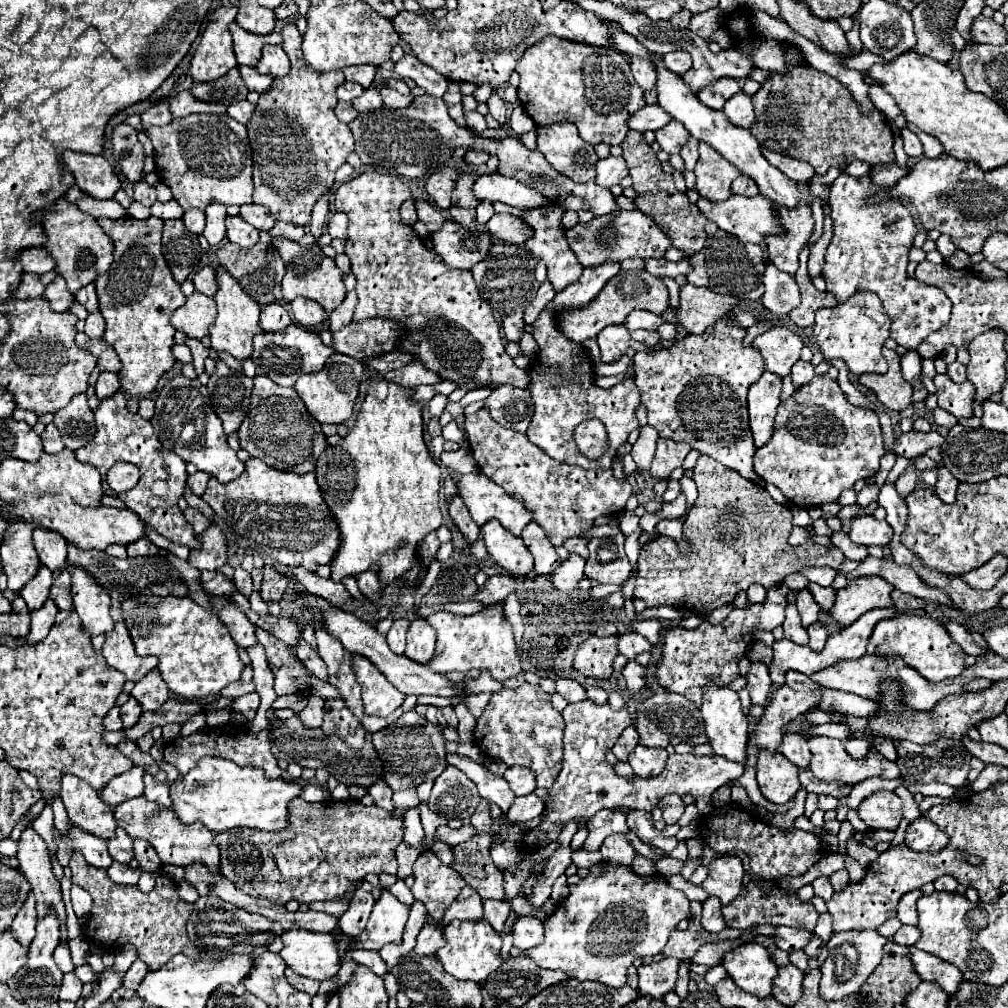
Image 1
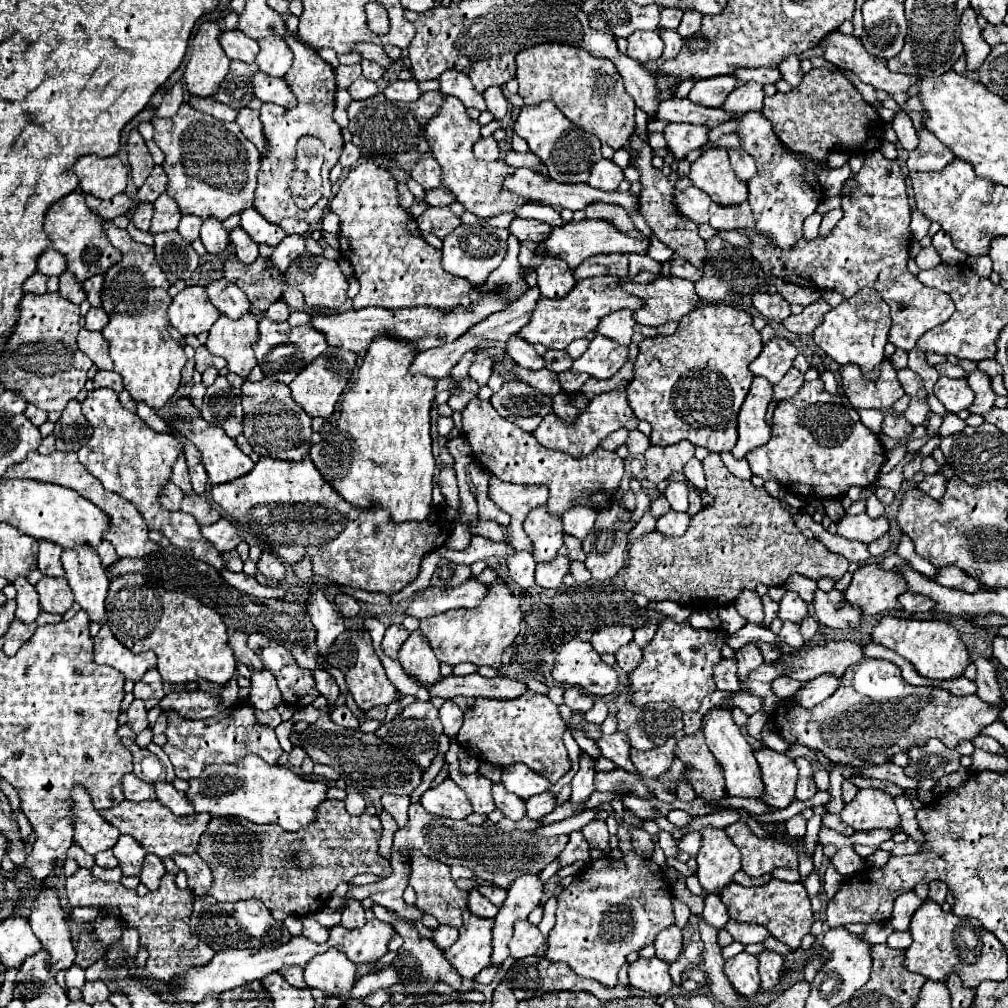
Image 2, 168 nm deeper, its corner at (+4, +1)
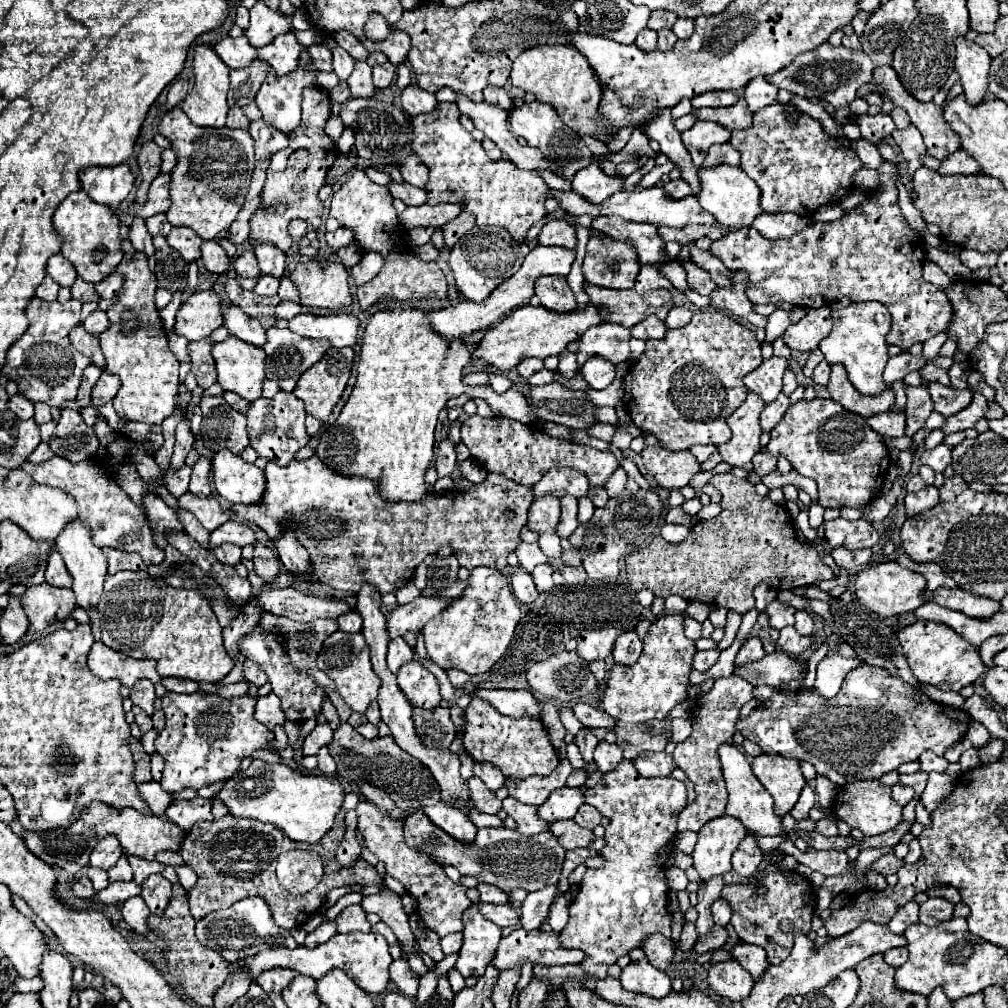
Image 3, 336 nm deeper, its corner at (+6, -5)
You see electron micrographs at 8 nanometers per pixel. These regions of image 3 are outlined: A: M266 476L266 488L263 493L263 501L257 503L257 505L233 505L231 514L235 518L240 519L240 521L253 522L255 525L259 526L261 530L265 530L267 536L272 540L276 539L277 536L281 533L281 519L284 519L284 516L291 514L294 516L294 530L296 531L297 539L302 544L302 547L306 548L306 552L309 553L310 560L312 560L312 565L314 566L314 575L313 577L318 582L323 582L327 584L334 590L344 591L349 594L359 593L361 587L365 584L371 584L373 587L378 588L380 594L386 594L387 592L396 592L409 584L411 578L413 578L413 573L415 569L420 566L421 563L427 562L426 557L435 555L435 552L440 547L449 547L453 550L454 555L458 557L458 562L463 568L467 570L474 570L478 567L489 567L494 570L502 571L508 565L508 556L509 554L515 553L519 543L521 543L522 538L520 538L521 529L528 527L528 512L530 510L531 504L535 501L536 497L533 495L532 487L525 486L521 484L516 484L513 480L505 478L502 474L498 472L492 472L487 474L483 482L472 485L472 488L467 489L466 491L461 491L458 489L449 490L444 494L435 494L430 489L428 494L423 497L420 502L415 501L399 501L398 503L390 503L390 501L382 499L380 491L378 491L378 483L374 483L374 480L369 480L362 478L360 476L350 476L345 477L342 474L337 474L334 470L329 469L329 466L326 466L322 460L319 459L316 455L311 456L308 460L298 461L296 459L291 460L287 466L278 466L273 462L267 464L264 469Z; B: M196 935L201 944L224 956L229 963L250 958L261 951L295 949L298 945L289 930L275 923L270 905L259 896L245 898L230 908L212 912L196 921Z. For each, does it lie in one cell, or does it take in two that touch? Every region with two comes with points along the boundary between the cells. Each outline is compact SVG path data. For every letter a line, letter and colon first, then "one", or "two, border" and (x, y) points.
A: one
B: one

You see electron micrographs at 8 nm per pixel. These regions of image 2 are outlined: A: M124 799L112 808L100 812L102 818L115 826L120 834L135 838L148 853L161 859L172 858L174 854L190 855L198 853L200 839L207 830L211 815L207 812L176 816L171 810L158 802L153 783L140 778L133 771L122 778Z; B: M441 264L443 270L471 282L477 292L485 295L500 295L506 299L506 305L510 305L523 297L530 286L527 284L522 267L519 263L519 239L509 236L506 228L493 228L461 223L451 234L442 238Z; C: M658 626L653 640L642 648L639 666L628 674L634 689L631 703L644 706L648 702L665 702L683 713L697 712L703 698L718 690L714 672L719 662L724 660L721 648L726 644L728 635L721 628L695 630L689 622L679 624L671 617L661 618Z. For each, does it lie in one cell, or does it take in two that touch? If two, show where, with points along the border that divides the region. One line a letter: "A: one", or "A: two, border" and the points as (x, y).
A: two, border (124, 799), (134, 801), (156, 799)
B: two, border (509, 236), (501, 262), (488, 274), (484, 282), (476, 287)
C: one

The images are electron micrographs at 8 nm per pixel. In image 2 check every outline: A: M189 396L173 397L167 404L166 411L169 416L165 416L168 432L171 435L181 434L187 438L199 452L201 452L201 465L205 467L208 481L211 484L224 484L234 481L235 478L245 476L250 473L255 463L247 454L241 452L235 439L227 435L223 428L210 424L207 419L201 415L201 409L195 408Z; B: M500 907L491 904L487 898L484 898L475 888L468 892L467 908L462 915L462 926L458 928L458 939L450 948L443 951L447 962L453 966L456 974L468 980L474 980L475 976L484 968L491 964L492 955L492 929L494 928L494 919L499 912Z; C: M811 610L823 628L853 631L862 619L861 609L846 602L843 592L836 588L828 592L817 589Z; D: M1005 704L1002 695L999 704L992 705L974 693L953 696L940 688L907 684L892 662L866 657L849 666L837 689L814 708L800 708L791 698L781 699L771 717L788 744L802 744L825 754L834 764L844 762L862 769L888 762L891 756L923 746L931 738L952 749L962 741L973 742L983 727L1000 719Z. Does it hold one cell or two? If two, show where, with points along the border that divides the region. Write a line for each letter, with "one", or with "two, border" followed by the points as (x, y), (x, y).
A: one
B: two, border (466, 909), (481, 917), (493, 919)
C: one
D: one

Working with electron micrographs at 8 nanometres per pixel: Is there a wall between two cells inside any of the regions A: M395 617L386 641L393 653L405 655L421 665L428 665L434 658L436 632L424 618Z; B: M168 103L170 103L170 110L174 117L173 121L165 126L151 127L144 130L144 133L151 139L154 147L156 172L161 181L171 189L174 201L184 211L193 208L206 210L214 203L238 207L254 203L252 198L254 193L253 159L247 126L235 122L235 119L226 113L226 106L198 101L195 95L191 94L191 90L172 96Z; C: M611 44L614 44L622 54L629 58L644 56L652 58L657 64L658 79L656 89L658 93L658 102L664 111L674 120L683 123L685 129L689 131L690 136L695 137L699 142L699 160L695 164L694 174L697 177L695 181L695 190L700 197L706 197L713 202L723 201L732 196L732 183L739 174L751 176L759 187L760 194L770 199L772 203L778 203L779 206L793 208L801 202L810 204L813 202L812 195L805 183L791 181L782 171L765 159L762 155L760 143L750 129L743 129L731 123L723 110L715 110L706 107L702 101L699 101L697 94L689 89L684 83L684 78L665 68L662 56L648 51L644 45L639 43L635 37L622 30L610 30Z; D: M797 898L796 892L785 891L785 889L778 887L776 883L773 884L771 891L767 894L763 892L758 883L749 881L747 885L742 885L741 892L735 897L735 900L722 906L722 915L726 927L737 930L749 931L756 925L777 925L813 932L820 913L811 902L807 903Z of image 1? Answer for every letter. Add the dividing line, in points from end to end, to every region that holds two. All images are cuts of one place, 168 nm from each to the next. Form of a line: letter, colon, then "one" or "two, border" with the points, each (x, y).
A: two, border (411, 619), (405, 633), (404, 654)
B: two, border (225, 113), (189, 113), (174, 117)
C: two, border (700, 142), (703, 141), (710, 144), (740, 173)
D: one

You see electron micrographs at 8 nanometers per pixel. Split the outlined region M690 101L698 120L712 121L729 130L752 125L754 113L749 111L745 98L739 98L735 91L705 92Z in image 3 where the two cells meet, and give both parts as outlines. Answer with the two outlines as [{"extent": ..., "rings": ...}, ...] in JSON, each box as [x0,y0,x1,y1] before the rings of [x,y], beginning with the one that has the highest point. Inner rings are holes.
[{"extent":[690,91,740,109],"rings":[[[735,91],[705,92],[704,95],[699,95],[690,99],[693,109],[733,106],[738,100],[740,100],[740,98]]]},{"extent":[693,97,754,130],"rings":[[[744,97],[740,98],[733,106],[704,107],[694,109],[693,113],[698,117],[698,120],[712,121],[729,130],[749,128],[754,117],[754,113],[749,111]]]}]

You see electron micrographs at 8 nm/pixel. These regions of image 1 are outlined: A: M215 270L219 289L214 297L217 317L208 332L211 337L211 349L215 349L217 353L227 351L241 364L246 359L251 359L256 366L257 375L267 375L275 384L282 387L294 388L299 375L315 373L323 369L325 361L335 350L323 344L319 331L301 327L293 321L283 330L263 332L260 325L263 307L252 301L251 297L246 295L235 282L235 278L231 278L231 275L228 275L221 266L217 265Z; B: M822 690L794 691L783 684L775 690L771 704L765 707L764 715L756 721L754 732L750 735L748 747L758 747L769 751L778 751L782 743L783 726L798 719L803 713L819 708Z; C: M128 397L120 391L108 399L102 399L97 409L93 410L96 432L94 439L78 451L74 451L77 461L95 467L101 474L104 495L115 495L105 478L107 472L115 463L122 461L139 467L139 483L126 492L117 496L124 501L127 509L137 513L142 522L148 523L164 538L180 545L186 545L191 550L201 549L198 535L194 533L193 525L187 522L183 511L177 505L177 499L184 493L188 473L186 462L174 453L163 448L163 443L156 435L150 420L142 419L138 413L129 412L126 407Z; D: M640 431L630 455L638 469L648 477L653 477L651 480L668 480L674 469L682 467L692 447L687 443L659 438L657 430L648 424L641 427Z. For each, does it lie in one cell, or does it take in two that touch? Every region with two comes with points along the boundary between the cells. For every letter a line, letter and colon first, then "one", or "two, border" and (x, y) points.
A: two, border (262, 332), (259, 332), (252, 339), (250, 358)
B: one
C: one
D: two, border (658, 437), (654, 455), (647, 473)

